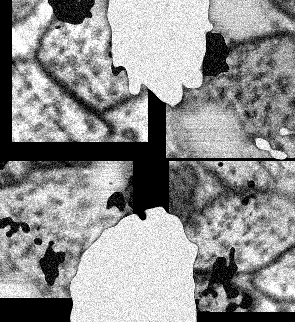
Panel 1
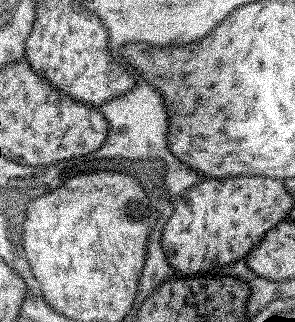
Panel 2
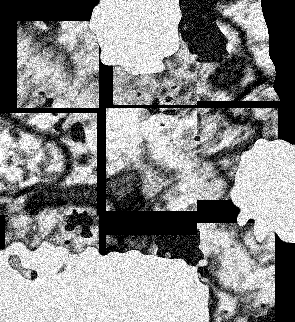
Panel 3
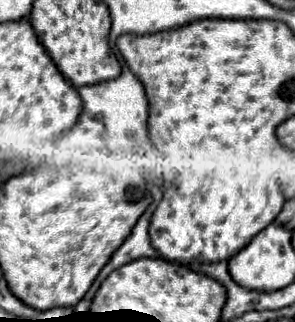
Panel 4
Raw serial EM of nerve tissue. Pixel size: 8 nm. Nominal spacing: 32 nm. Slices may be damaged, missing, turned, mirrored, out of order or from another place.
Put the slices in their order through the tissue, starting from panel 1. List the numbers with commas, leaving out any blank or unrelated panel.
1, 4, 2, 3

